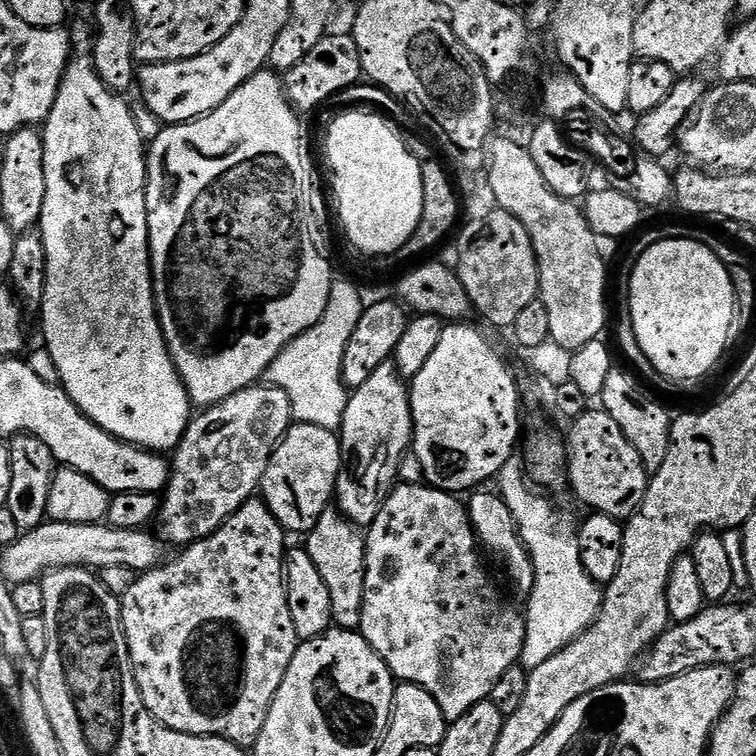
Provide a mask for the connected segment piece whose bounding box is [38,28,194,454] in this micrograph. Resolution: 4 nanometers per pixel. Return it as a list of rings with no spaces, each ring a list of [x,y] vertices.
[[[84,28],[71,33],[74,51],[69,59],[64,77],[60,79],[58,98],[50,110],[48,119],[42,125],[44,137],[44,169],[46,170],[46,202],[42,202],[42,214],[38,231],[46,246],[46,294],[38,313],[44,319],[44,340],[47,350],[57,367],[59,387],[80,408],[80,413],[90,422],[102,426],[114,438],[135,448],[147,448],[157,454],[171,453],[186,434],[194,416],[194,405],[188,397],[186,386],[172,361],[166,338],[162,334],[160,319],[156,313],[156,297],[152,294],[152,253],[148,250],[148,211],[146,210],[146,186],[148,185],[148,161],[146,142],[134,126],[134,114],[129,101],[123,95],[112,92],[96,73],[92,64],[92,36]]]

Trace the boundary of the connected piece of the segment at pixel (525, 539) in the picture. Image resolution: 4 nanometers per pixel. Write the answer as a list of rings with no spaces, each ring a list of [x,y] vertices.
[[[523,459],[508,460],[500,470],[498,483],[498,495],[509,507],[520,540],[533,562],[534,584],[527,597],[526,638],[519,663],[519,667],[531,670],[542,666],[542,662],[550,662],[554,654],[577,640],[596,621],[600,614],[602,588],[582,566],[580,541],[574,535],[574,528],[560,517],[559,510],[547,500],[549,497],[543,491],[530,486]]]

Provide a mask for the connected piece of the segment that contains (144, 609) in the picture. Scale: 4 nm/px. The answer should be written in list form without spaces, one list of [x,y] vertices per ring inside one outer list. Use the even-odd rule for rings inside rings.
[[[253,498],[238,509],[214,534],[205,540],[193,540],[183,549],[181,556],[172,561],[161,563],[149,572],[139,573],[133,579],[130,590],[119,597],[120,621],[124,627],[124,637],[128,643],[128,653],[132,659],[134,678],[138,682],[138,690],[142,694],[142,702],[146,710],[157,724],[165,724],[170,730],[190,734],[191,736],[221,736],[224,740],[234,742],[240,748],[251,749],[256,743],[258,734],[266,722],[266,714],[274,702],[274,694],[278,694],[278,686],[282,686],[282,678],[286,678],[286,670],[296,653],[298,637],[294,630],[294,618],[290,618],[288,605],[288,589],[284,571],[284,554],[286,551],[286,533],[274,518],[263,499]]]

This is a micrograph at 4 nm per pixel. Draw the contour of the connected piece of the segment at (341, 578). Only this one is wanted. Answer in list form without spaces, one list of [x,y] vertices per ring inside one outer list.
[[[330,506],[322,514],[322,518],[318,518],[316,525],[306,533],[306,540],[310,562],[314,562],[318,574],[322,574],[322,582],[326,582],[326,590],[330,590],[333,625],[349,630],[359,629],[364,605],[365,537],[355,524],[349,522],[335,507]]]

